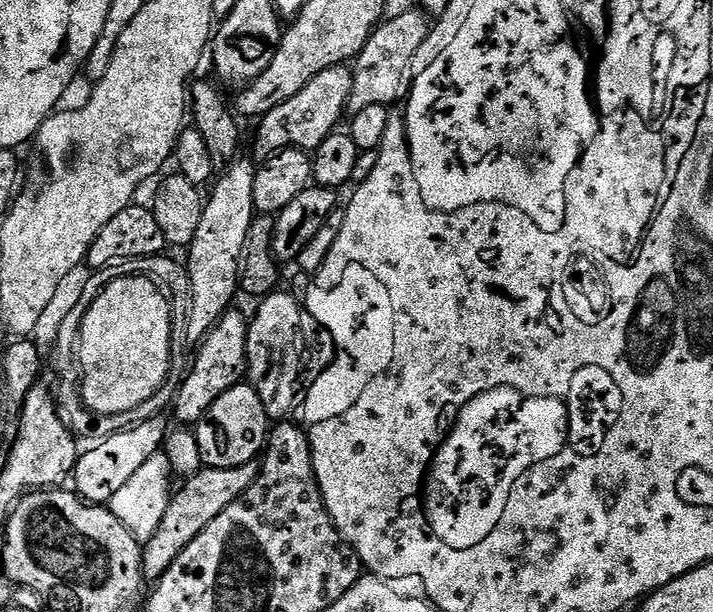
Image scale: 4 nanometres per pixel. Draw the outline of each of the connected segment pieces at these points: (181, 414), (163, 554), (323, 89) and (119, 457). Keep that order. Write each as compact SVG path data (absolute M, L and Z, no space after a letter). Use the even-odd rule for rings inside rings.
M229 310L224 317L209 330L202 343L195 349L196 361L176 396L176 424L180 426L195 426L204 419L204 416L230 390L245 379L248 371L248 326L249 317L243 316L237 310Z
M252 461L243 464L238 468L210 468L204 467L199 472L191 473L188 480L171 497L168 509L161 526L158 528L154 537L143 545L144 554L144 575L149 581L159 581L161 576L170 570L170 566L206 530L210 524L226 507L230 506L236 500L240 500L255 484L260 476L262 466L259 461Z
M335 64L322 70L322 74L306 82L306 86L302 86L302 90L294 94L294 98L286 98L282 106L274 106L274 110L259 117L260 129L256 132L257 154L260 158L267 158L284 148L315 150L322 146L328 135L337 131L339 124L336 123L345 119L353 86L352 69L348 64Z
M156 416L153 420L144 420L141 424L118 433L117 436L106 437L97 448L90 449L85 456L83 453L77 459L74 473L76 495L89 504L107 505L114 494L149 461L150 456L163 449L169 431L170 425L162 417Z

